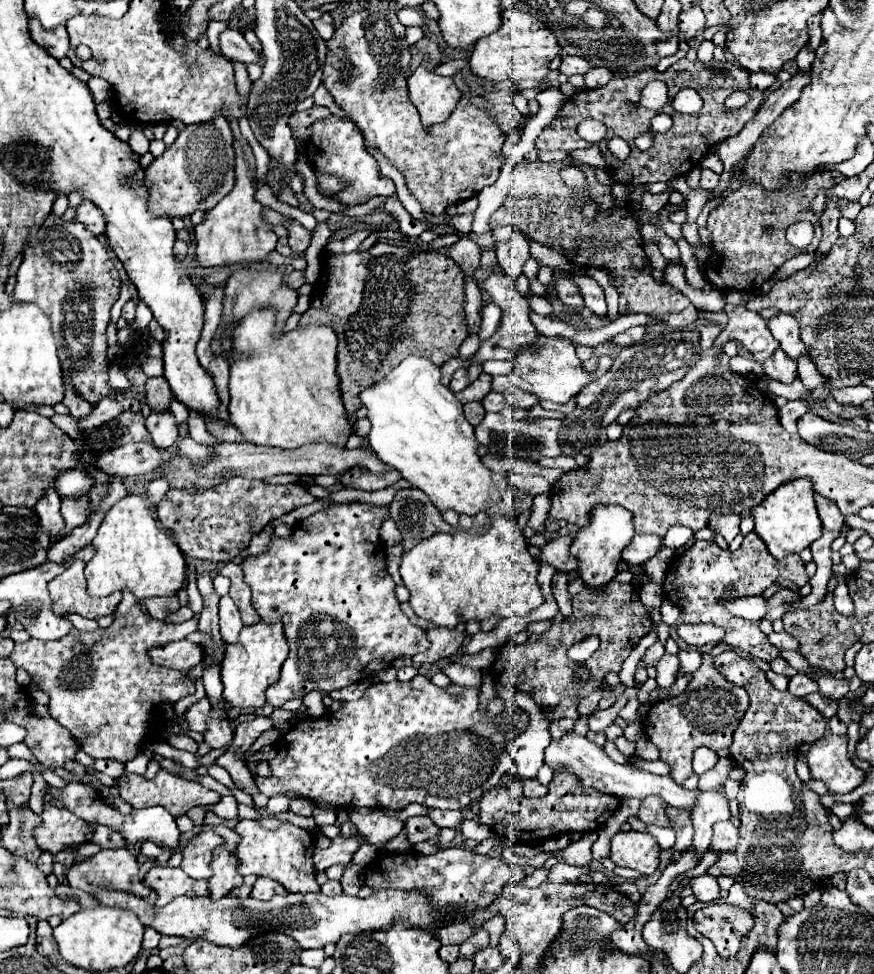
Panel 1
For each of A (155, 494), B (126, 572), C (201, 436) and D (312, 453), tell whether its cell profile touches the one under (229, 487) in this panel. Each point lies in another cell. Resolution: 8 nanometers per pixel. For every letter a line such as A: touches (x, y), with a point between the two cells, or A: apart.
A: touches (161, 499)
B: touches (169, 532)
C: apart
D: touches (216, 484)

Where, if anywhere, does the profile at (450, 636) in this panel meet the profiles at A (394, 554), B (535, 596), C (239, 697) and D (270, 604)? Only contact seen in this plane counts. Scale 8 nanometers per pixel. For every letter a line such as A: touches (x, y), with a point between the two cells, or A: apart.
A: apart
B: touches (449, 628)
C: apart
D: touches (424, 650)

